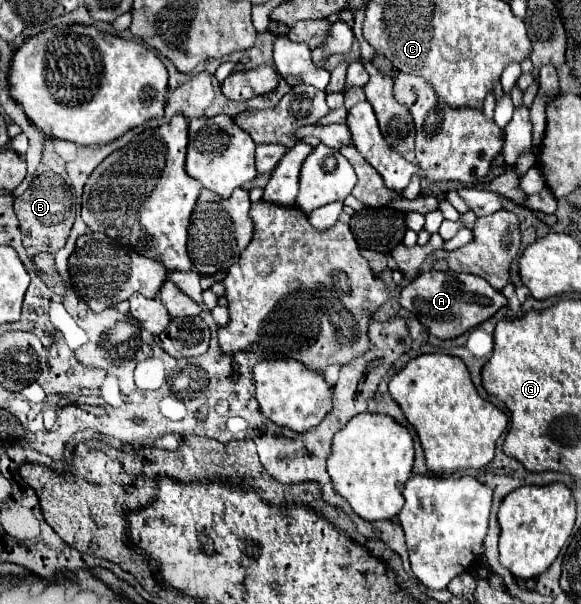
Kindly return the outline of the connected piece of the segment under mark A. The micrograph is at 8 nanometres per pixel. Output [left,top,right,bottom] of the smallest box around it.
[400,270,506,340]

